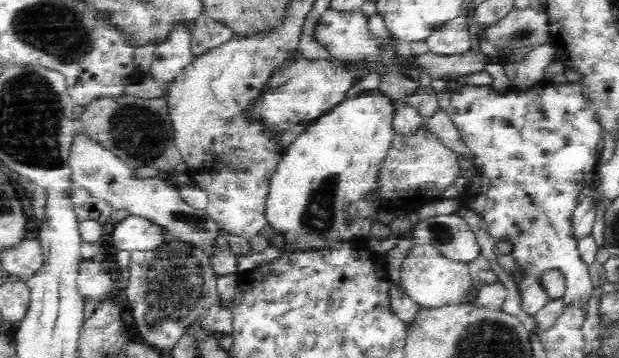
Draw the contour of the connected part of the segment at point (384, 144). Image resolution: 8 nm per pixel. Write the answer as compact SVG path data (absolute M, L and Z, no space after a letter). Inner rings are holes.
M376 88L376 90L366 90L366 92L361 92L355 96L349 95L345 100L342 100L340 104L328 110L326 114L316 118L314 122L306 124L303 131L297 136L298 138L288 146L287 154L282 158L282 161L278 163L276 172L274 176L272 176L267 208L269 225L284 234L285 244L290 244L291 242L293 248L295 248L294 250L304 251L319 249L323 246L335 246L340 241L360 242L363 238L369 237L369 230L373 224L372 220L375 219L377 211L380 210L378 202L373 200L371 194L376 186L376 177L382 161L389 154L393 136L396 133L393 126L393 117L397 108L396 105L397 103L390 99L379 88Z

